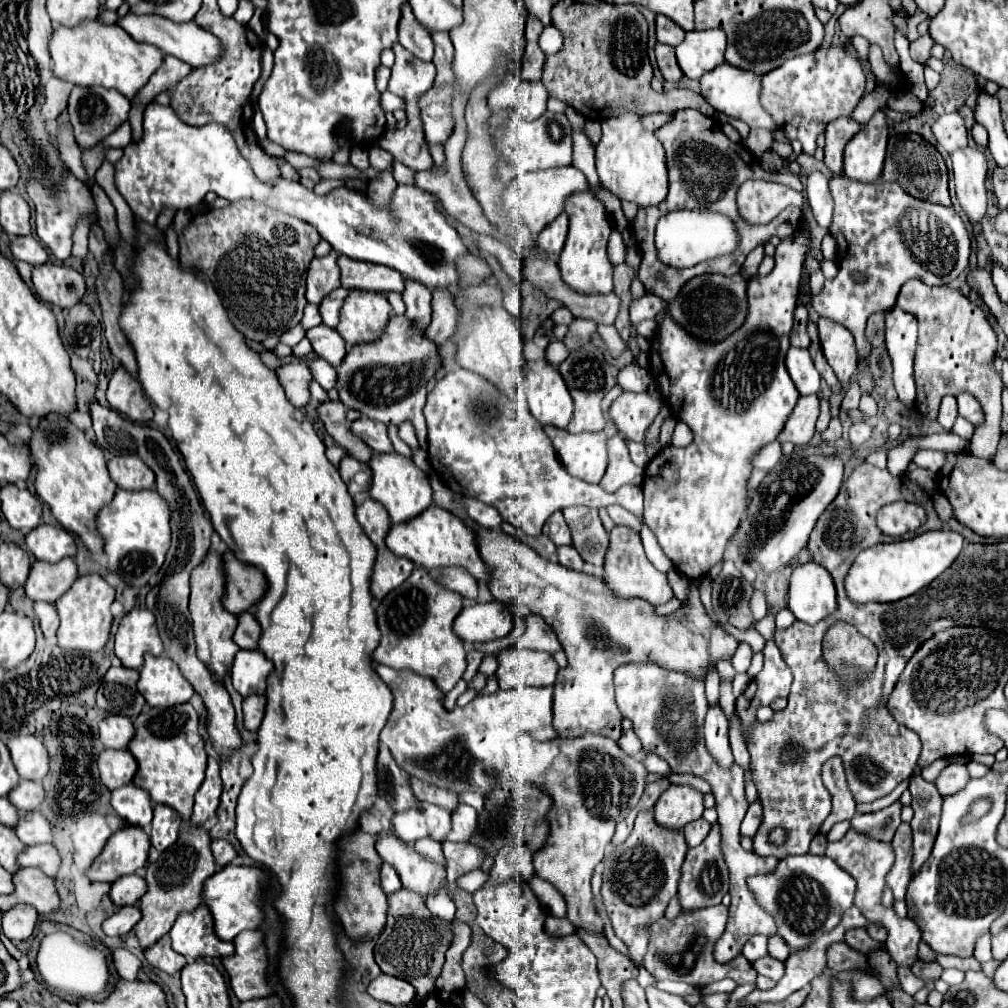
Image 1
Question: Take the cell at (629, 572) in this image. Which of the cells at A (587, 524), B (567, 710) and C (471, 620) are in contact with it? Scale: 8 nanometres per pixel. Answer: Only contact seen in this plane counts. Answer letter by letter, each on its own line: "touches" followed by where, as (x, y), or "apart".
A: touches (606, 549)
B: touches (624, 599)
C: apart

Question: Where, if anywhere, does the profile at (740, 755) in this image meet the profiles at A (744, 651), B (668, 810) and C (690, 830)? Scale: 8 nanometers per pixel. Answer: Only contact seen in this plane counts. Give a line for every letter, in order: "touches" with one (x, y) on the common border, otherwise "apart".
A: apart
B: apart
C: apart

